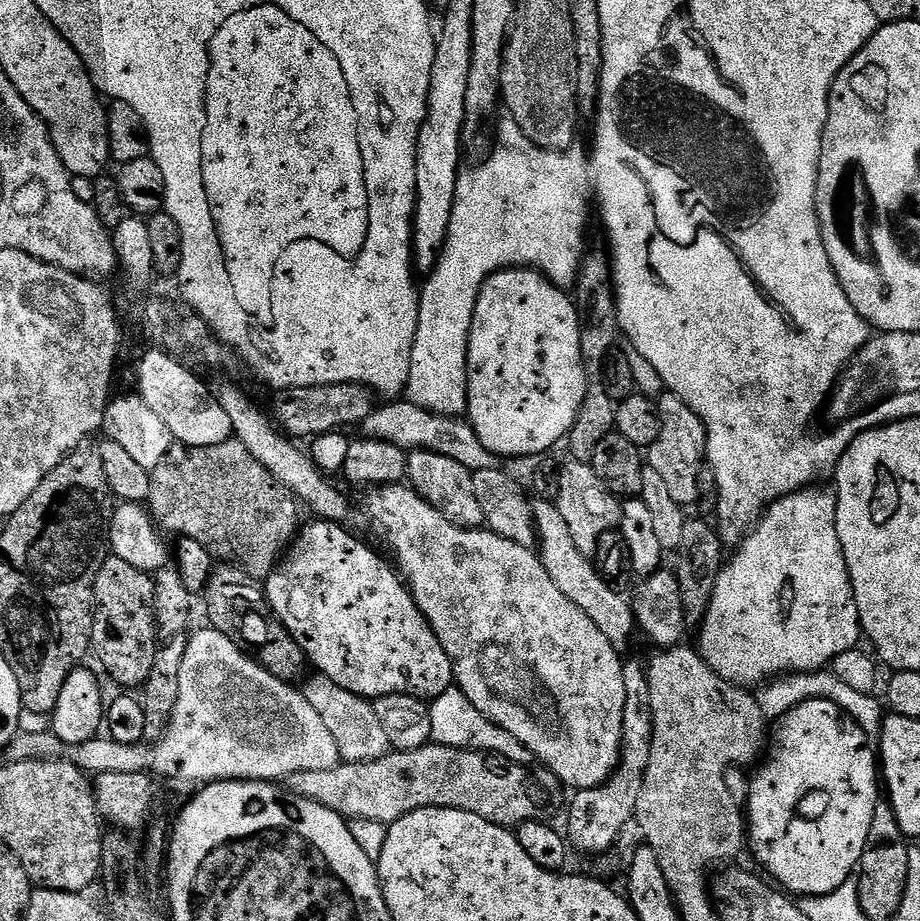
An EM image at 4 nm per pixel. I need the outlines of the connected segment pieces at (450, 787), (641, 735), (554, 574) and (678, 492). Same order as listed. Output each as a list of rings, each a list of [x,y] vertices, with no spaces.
[[[429,742],[418,750],[409,752],[390,750],[382,758],[370,762],[341,762],[330,770],[299,772],[291,776],[290,788],[291,791],[299,792],[301,796],[308,796],[314,802],[334,810],[347,821],[369,820],[390,825],[414,810],[449,808],[478,814],[478,818],[486,818],[486,822],[496,824],[500,828],[516,830],[519,824],[532,824],[535,820],[550,819],[560,804],[562,785],[558,777],[547,770],[531,772],[532,770],[529,765],[507,760],[504,756],[485,754],[468,746]]]
[[[629,659],[624,665],[624,681],[626,706],[622,709],[620,765],[607,784],[579,789],[568,808],[567,843],[571,847],[573,844],[580,852],[588,852],[589,857],[611,852],[617,847],[616,839],[620,831],[633,823],[638,794],[642,794],[642,782],[646,778],[646,766],[650,766],[650,746],[654,742],[654,706],[650,706],[650,682],[645,665]]]
[[[537,499],[532,516],[536,520],[538,555],[546,566],[546,574],[550,574],[550,579],[554,581],[554,586],[558,586],[558,590],[562,590],[562,594],[566,594],[566,598],[570,598],[570,602],[574,602],[574,606],[578,606],[582,614],[586,614],[586,618],[590,618],[590,622],[594,622],[594,626],[602,630],[602,634],[606,634],[606,638],[617,650],[624,650],[632,632],[634,636],[637,631],[629,597],[623,591],[610,587],[600,577],[595,563],[584,556],[582,550],[578,550],[570,529],[551,499]]]
[[[665,391],[659,397],[660,421],[662,422],[662,434],[658,434],[658,442],[647,449],[647,467],[658,470],[662,474],[662,482],[670,490],[670,498],[681,506],[696,504],[701,499],[700,471],[705,471],[706,457],[708,455],[708,435],[706,426],[690,406],[682,402],[673,392]]]

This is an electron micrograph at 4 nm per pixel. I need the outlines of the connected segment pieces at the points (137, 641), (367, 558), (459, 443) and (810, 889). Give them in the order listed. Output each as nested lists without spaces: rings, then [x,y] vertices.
[[[109,555],[108,561],[102,566],[102,570],[98,573],[96,584],[96,617],[93,622],[93,634],[91,647],[94,652],[100,655],[100,660],[104,663],[104,668],[117,680],[120,684],[125,684],[125,689],[136,690],[144,685],[150,678],[150,670],[154,670],[154,658],[156,657],[156,649],[158,647],[158,633],[156,631],[156,611],[154,610],[154,586],[156,585],[155,579],[149,573],[138,570],[138,566],[130,566],[130,562],[122,562],[122,558],[118,558],[114,555]]]
[[[319,518],[313,521],[299,529],[286,555],[266,581],[272,613],[298,642],[307,663],[311,667],[313,664],[319,675],[342,686],[342,690],[350,690],[350,694],[363,696],[369,702],[375,702],[379,696],[403,692],[425,702],[437,700],[447,688],[453,687],[452,663],[397,569],[339,523]]]
[[[396,398],[384,402],[375,412],[366,418],[362,425],[363,435],[369,440],[379,440],[382,444],[393,444],[405,450],[430,450],[438,454],[446,454],[446,458],[454,458],[454,462],[462,462],[472,473],[478,470],[490,470],[501,467],[501,457],[495,456],[482,442],[478,442],[478,434],[474,434],[472,425],[467,419],[459,416],[440,416],[425,408],[409,404],[407,399]]]
[[[807,700],[802,702],[798,706],[794,706],[794,710],[782,714],[771,725],[770,743],[766,748],[766,759],[759,765],[759,768],[761,767],[760,773],[756,777],[753,775],[750,780],[748,799],[746,801],[746,820],[750,825],[750,852],[752,848],[753,854],[760,859],[761,866],[765,868],[763,871],[783,891],[795,894],[800,898],[825,896],[834,890],[838,890],[838,886],[842,886],[842,882],[849,880],[853,873],[859,869],[860,859],[870,834],[870,822],[874,822],[874,810],[882,796],[882,784],[878,779],[878,756],[874,751],[873,745],[871,748],[868,744],[871,744],[869,736],[857,726],[856,721],[851,720],[838,705],[829,700]]]

